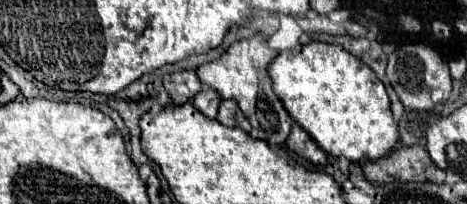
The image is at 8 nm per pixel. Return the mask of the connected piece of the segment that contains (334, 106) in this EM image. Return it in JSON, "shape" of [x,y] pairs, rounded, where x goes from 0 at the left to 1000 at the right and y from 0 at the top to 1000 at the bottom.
{"shape":[[[660,211],[638,250],[600,250],[574,319],[582,436],[621,574],[711,770],[801,789],[852,701],[835,485],[801,348],[711,211]]]}

